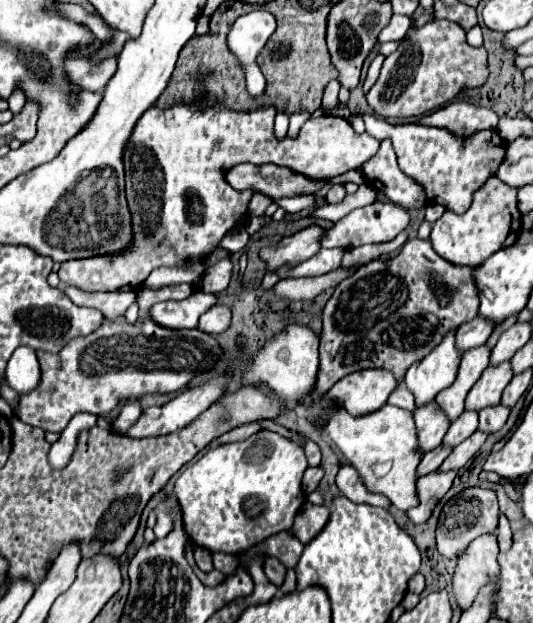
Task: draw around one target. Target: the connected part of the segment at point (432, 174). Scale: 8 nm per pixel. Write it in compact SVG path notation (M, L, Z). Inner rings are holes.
M362 114L362 120L365 132L370 136L378 141L385 138L392 140L400 170L424 188L426 202L440 204L456 214L464 214L470 208L474 192L484 186L488 176L496 174L496 168L506 156L506 142L496 130L482 130L470 138L456 138L448 130L418 124L400 124L394 128L384 118L376 118L372 114ZM412 130L416 130L416 136Z

